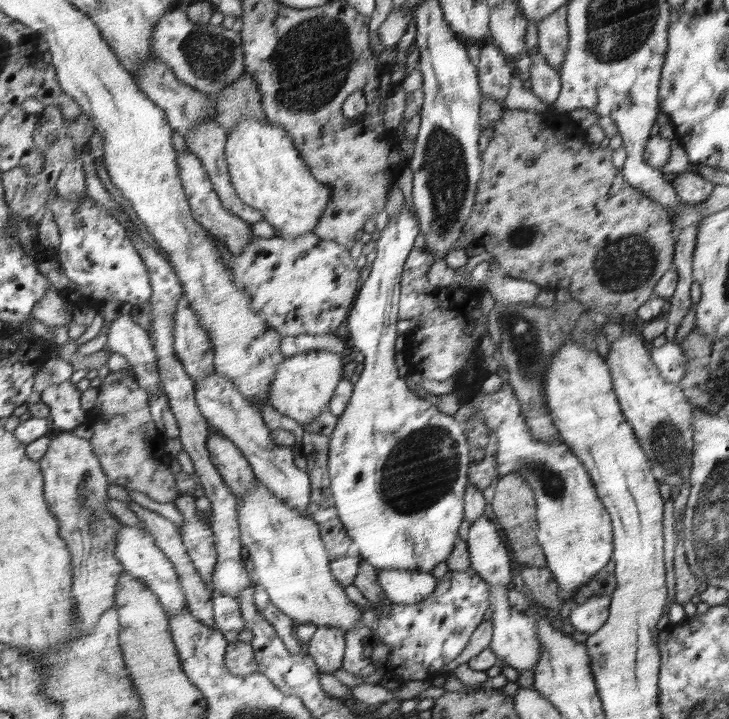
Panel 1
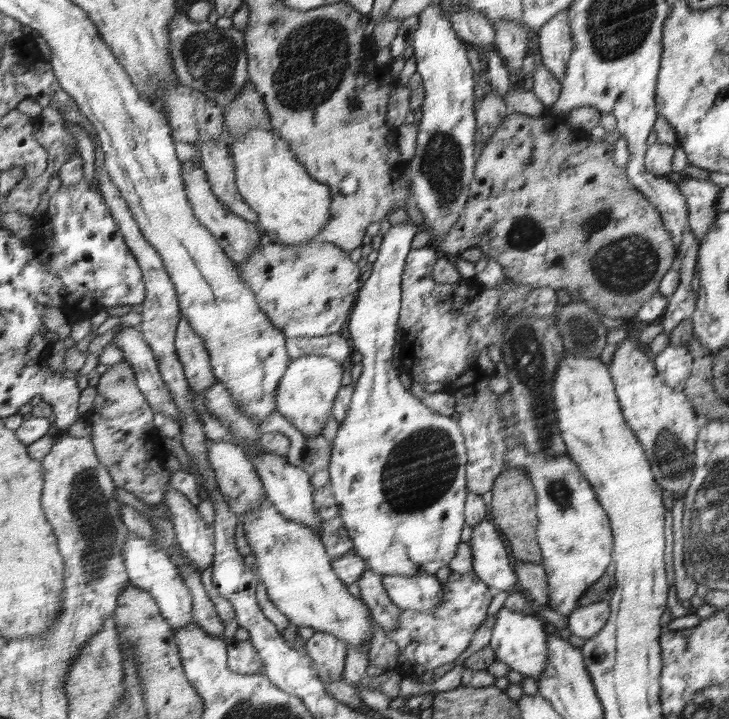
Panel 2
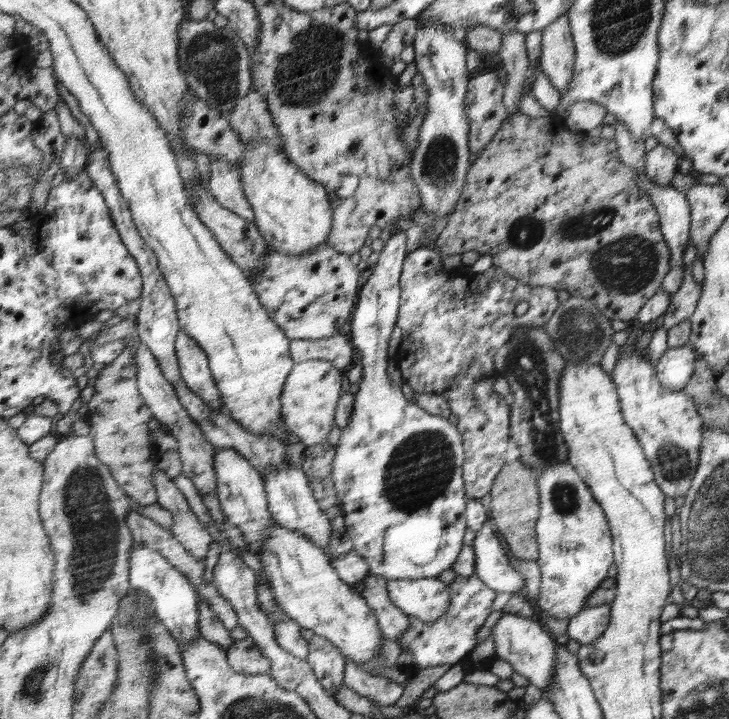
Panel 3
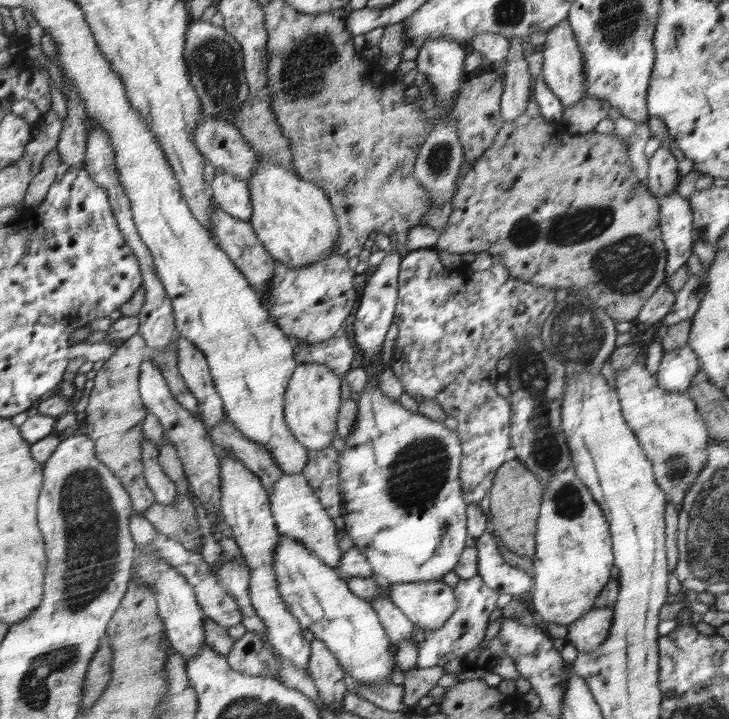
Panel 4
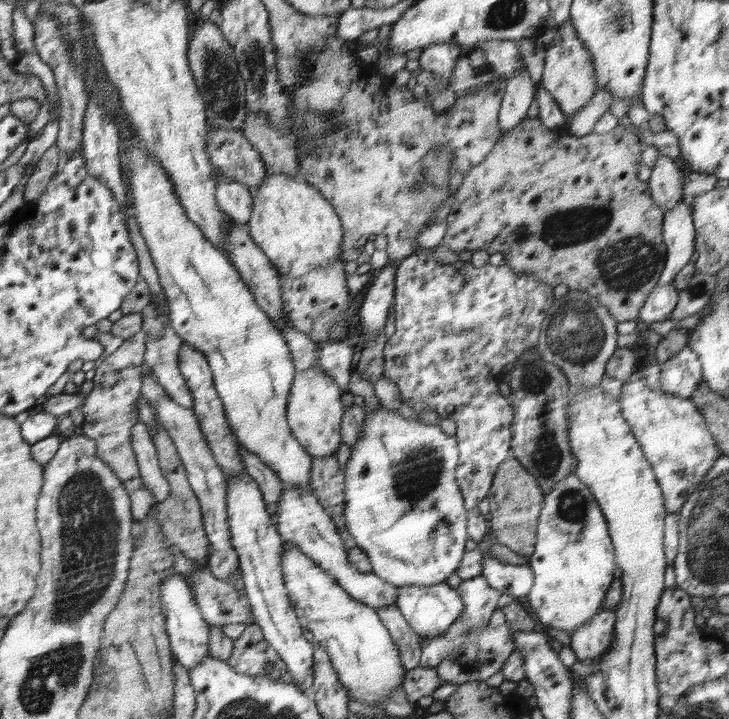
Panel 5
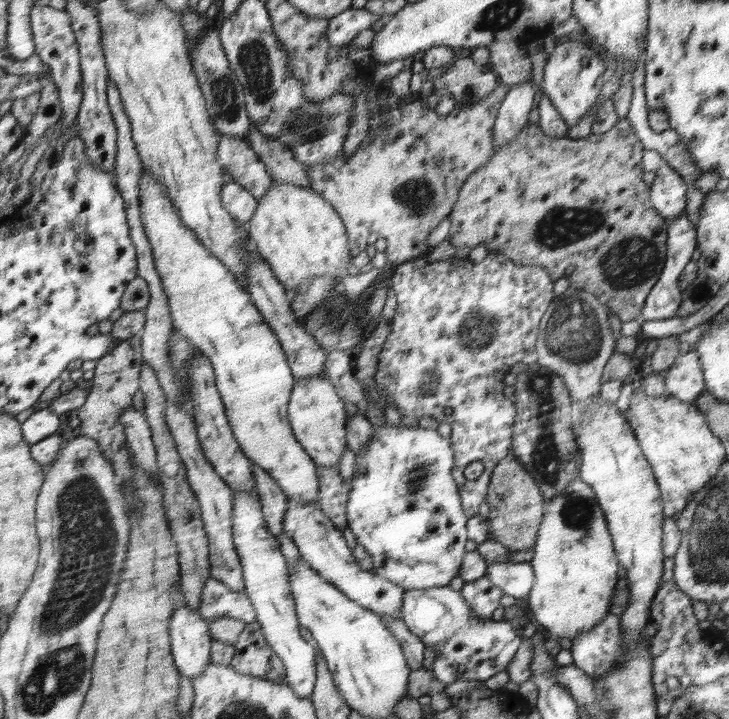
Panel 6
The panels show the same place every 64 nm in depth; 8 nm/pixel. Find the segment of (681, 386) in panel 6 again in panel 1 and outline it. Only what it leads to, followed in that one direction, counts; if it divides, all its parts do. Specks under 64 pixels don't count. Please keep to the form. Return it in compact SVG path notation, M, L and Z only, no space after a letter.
M667 342L660 348L651 348L651 360L659 367L659 372L666 381L678 384L685 374L687 361L679 344Z

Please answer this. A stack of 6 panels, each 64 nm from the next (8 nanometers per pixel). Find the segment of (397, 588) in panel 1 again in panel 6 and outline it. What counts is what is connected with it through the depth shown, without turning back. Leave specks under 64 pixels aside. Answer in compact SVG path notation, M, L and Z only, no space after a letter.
M449 585L429 589L405 589L401 616L406 627L412 634L420 638L424 646L434 645L436 648L436 660L432 664L432 673L446 685L458 682L458 680L486 681L488 678L492 678L494 674L498 674L498 670L502 672L508 666L508 662L512 660L512 656L516 654L516 650L522 642L516 636L516 632L512 630L510 622L506 620L494 622L491 618L482 620L475 613L472 613L463 594L450 588Z

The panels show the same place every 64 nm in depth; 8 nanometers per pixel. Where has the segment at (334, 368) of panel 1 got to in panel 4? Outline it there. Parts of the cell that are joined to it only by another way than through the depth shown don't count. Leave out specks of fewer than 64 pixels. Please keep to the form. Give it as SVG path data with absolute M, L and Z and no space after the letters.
M298 363L285 395L287 428L307 449L320 451L332 446L338 432L338 415L341 409L342 380L338 373L324 364Z

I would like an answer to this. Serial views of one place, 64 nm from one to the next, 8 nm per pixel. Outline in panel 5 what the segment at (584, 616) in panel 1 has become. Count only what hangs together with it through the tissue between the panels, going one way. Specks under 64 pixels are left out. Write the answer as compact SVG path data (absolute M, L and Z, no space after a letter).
M600 610L595 618L571 633L571 648L578 661L594 663L608 654L615 642L615 622L614 611Z

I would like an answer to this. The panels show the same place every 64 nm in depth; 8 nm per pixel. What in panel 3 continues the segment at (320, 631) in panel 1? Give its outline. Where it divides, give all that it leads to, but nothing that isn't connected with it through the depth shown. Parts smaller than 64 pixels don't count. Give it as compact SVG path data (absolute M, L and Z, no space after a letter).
M313 635L308 639L310 654L307 656L315 675L319 677L320 684L329 694L334 696L338 687L343 684L343 674L346 668L344 655L338 647L322 636Z

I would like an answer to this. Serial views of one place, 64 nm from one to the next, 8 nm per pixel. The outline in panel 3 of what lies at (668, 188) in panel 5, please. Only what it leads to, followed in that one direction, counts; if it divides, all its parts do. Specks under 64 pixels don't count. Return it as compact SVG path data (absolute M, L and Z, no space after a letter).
M658 144L646 153L646 161L644 161L645 175L652 183L656 183L660 187L670 185L676 172L678 172L679 162L680 160L672 148Z

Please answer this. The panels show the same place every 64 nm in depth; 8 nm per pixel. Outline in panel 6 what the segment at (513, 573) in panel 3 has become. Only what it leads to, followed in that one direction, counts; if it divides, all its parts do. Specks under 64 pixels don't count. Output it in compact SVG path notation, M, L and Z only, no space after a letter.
M493 562L488 565L486 576L491 580L496 588L503 589L508 596L522 598L531 594L532 587L535 586L535 570L530 563L497 563Z

